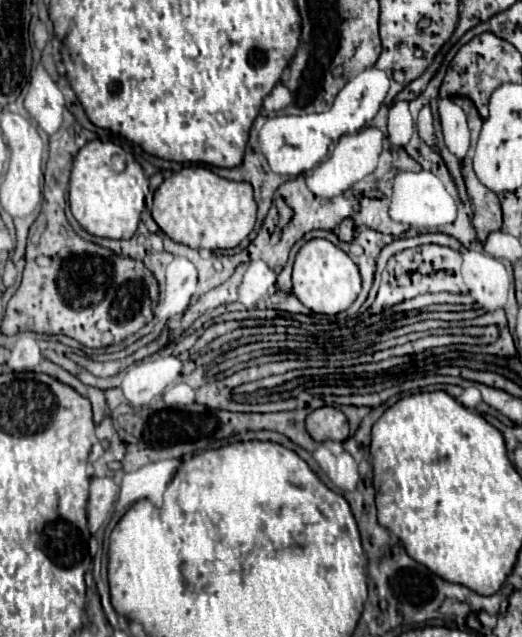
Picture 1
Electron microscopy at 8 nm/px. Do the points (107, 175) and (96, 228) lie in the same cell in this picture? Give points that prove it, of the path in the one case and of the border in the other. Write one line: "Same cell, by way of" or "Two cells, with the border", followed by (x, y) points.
Same cell, by way of (90, 187)

